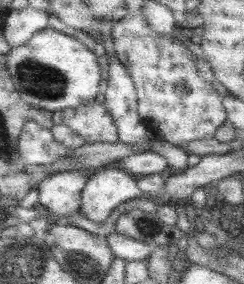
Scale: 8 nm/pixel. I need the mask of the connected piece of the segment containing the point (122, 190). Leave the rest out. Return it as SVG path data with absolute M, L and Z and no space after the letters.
M108 166L99 169L81 192L79 213L86 219L102 224L120 204L141 195L136 178Z

